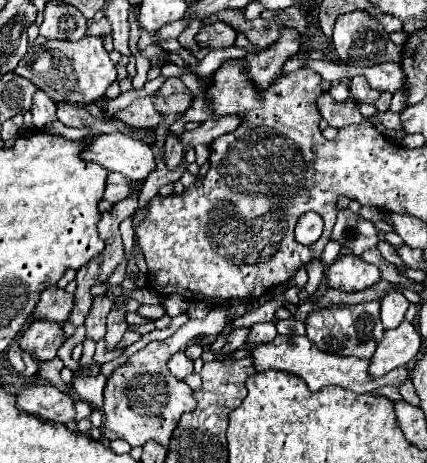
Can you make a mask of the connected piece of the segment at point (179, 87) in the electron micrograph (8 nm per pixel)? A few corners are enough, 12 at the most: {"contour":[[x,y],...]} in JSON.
{"contour":[[166,79],[154,95],[174,95],[190,89],[180,79]]}

